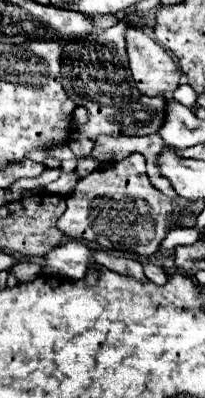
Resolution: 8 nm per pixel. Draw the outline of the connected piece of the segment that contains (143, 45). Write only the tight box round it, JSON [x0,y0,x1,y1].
[126,28,180,94]

